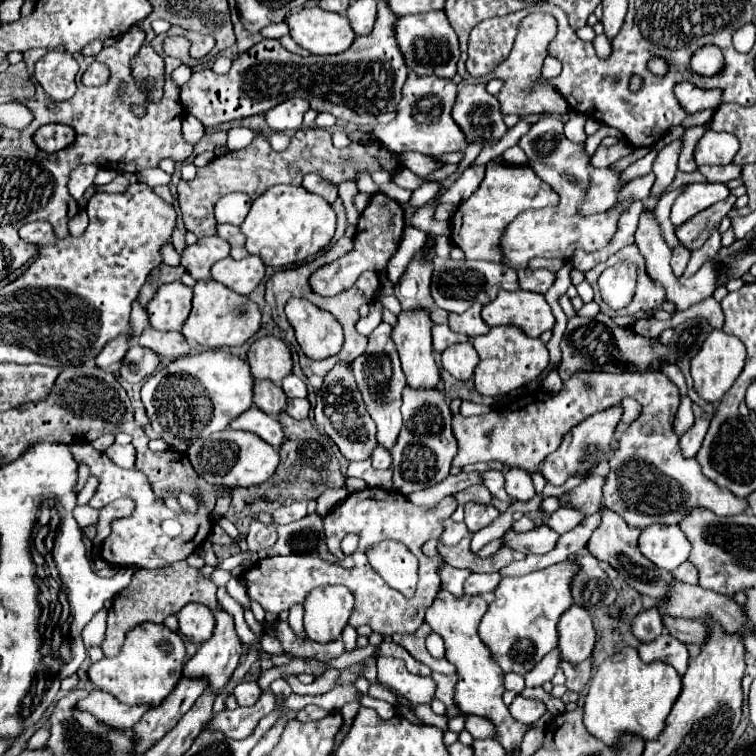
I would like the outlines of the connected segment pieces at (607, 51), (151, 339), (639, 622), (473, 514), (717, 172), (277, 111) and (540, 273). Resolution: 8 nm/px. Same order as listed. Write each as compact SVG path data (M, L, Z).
M597 35L597 37L593 39L593 45L595 45L595 51L597 51L597 57L599 57L599 59L607 59L607 57L613 53L611 41L609 41L605 35Z
M147 327L147 331L143 331L137 343L141 347L155 351L161 357L171 357L171 359L189 353L189 345L179 331L157 331L153 327Z
M647 609L641 611L635 619L633 619L633 635L641 641L641 643L649 643L653 639L657 639L661 633L665 633L665 625L663 625L663 617L659 613L659 609Z
M481 503L465 505L465 525L469 527L471 533L489 525L497 515L499 515L499 511L493 505L481 505Z
M729 163L729 165L703 165L699 167L699 171L707 177L707 181L711 183L727 183L731 179L741 177L741 165Z
M289 99L267 111L265 121L273 131L297 131L303 123L303 115L307 109L309 103L305 99Z
M523 269L519 271L519 285L525 291L535 291L535 293L547 293L555 281L555 275L547 269Z

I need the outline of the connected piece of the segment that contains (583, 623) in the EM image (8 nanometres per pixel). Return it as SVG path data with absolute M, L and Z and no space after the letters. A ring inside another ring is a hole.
M571 605L557 623L561 659L567 663L581 663L593 657L597 645L597 629L587 609Z

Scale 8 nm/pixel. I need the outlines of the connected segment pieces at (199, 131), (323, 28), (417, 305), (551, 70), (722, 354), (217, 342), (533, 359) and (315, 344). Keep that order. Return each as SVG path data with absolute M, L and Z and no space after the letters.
M185 115L181 131L183 131L183 137L187 137L187 141L191 141L191 145L197 145L199 139L205 135L205 127L193 115Z
M319 7L291 13L287 17L287 25L293 41L311 55L341 53L355 39L355 33L351 31L345 15L327 13Z
M421 251L409 263L407 271L399 279L399 285L395 287L395 297L399 299L403 311L411 311L411 309L431 311L435 307L429 295L431 273L433 273L433 261L423 261L423 251Z
M547 57L547 59L545 59L545 65L543 65L543 77L545 77L545 79L553 79L553 77L557 77L559 73L561 73L561 63L559 63L559 59Z
M717 329L711 331L711 335L705 339L699 353L691 359L691 377L695 383L693 387L697 395L709 403L721 401L725 391L733 385L733 381L741 373L743 363L745 363L745 345L735 335L727 335Z
M211 279L197 281L193 293L193 309L181 329L185 339L191 339L205 347L237 347L257 333L261 325L261 313L249 297L243 297Z
M499 325L499 327L493 327L487 335L475 337L473 347L481 359L473 377L475 389L481 395L489 395L489 397L507 395L509 391L523 387L525 383L537 379L549 363L549 353L543 341L523 335L519 327L511 327L511 325Z
M291 299L285 307L299 347L307 357L331 357L341 349L341 329L335 317L307 299Z

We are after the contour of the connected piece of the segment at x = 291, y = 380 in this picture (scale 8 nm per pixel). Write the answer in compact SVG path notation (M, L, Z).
M287 375L287 379L281 381L281 387L283 391L289 395L289 397L307 397L307 387L305 383L297 377L297 375Z

